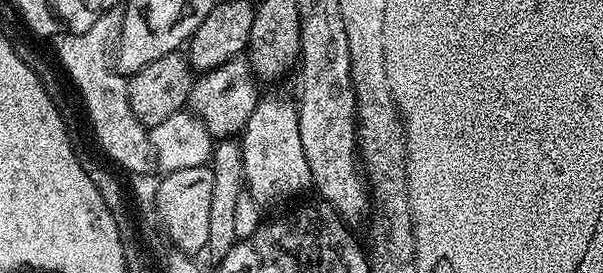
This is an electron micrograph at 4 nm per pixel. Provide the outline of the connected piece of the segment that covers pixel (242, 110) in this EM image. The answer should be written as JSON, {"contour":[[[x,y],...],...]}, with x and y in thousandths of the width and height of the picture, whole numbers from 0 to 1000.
{"contour":[[[403,205],[390,209],[385,223],[378,223],[368,245],[350,253],[345,267],[327,278],[318,319],[318,352],[315,359],[315,399],[328,432],[333,458],[343,473],[347,495],[353,509],[385,509],[398,495],[410,458],[410,443],[416,429],[428,374],[428,344],[425,348],[425,311],[428,315],[428,286],[418,264],[418,234]]]}

